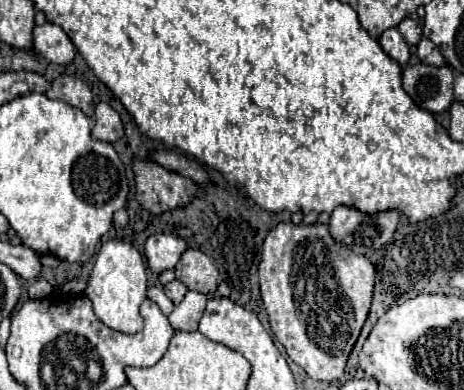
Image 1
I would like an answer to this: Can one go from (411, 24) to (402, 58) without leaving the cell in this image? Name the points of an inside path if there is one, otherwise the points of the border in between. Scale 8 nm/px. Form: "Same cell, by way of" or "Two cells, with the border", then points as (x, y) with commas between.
Two cells, with the border (397, 28), (401, 32), (403, 39), (407, 42), (407, 45), (410, 46)

